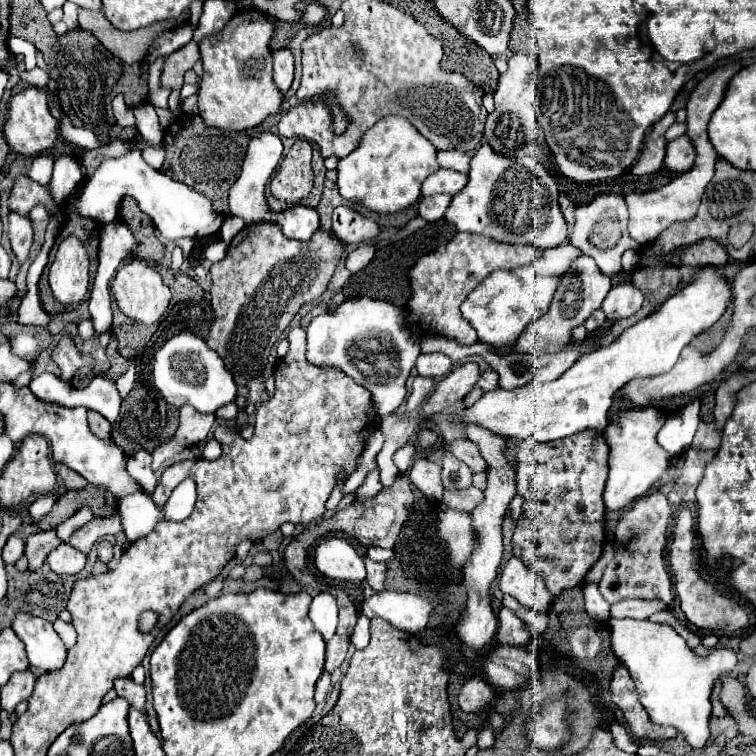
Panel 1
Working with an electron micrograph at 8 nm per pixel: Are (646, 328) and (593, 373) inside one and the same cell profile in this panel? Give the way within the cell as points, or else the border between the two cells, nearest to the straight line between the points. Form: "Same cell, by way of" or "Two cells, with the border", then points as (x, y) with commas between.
Same cell, by way of (599, 377)

